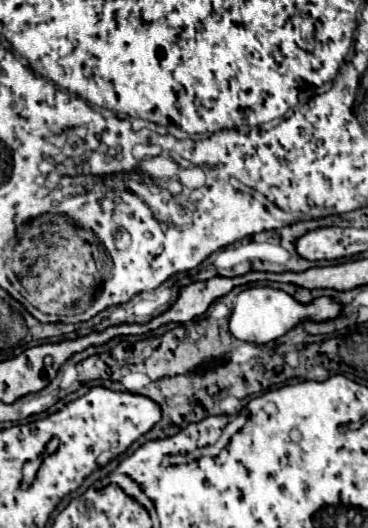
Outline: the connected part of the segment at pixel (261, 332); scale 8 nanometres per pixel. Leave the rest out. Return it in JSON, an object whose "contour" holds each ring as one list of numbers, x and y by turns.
{"contour":[[251,287,251,289,245,289,237,295,233,311,231,311,229,329,231,329,233,337,261,345,261,343,269,343,269,341,285,335,287,331,291,331,293,327,297,327,305,319,315,321,315,323,323,323,323,321,337,319,341,313,343,313,343,305,327,295,315,297,309,303,301,303,295,297,291,297,289,293,273,289,273,287]]}

